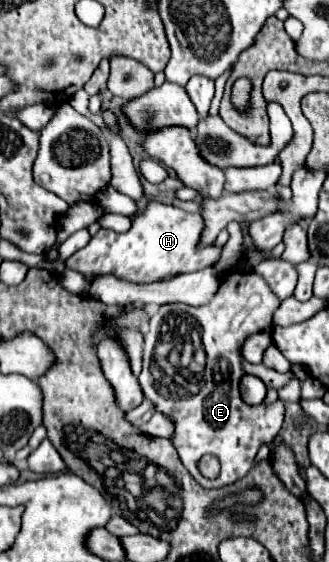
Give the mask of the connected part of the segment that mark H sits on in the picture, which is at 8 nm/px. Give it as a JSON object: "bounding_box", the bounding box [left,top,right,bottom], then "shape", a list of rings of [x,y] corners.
{"bounding_box":[65,202,221,282],"shape":[[[147,202],[147,208],[133,216],[133,226],[125,234],[117,234],[113,230],[99,230],[91,242],[77,250],[65,264],[71,270],[77,270],[85,276],[85,280],[93,282],[97,276],[113,274],[127,282],[153,282],[165,280],[167,276],[177,276],[179,272],[203,270],[215,266],[221,258],[221,246],[209,244],[199,246],[205,220],[201,214],[191,214],[171,204],[161,202]]]}

